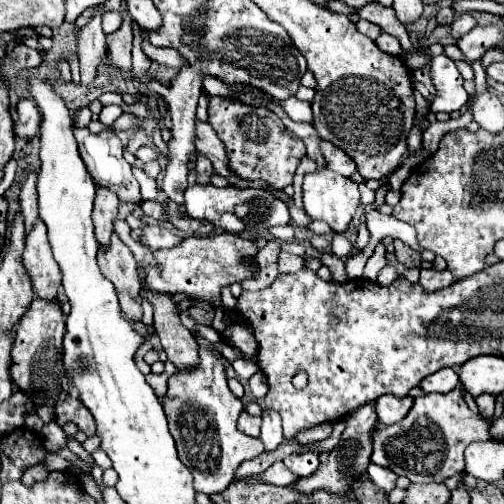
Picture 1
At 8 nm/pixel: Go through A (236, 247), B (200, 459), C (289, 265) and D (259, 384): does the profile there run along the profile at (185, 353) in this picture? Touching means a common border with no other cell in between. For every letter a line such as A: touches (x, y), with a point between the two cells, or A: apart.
A: touches (156, 293)
B: touches (199, 361)
C: apart
D: apart

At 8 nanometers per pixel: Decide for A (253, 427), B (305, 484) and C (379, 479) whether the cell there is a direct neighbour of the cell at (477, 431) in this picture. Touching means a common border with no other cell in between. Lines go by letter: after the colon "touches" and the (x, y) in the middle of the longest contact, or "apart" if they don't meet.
A: apart
B: touches (372, 441)
C: touches (385, 467)

